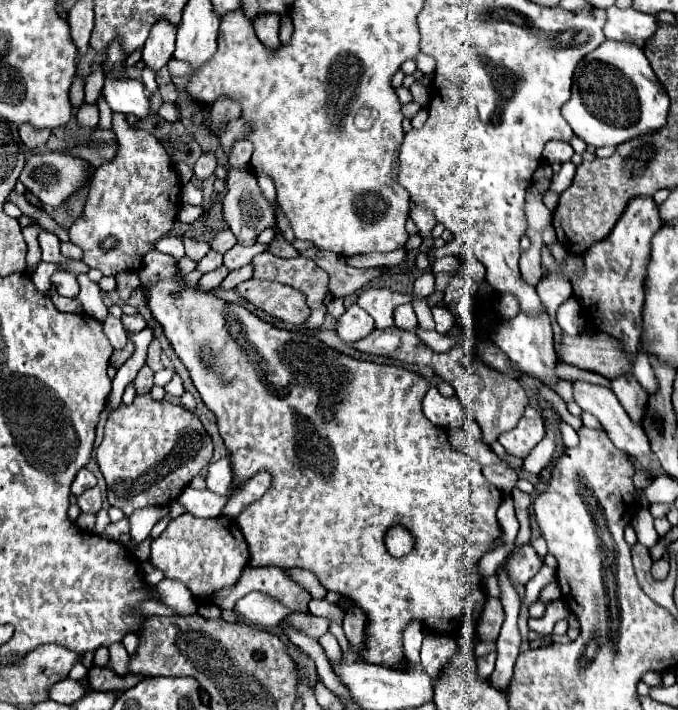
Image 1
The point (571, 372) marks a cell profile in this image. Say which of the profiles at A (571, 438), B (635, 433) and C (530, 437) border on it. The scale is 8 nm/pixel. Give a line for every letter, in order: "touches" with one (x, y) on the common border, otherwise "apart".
A: apart
B: touches (591, 382)
C: apart

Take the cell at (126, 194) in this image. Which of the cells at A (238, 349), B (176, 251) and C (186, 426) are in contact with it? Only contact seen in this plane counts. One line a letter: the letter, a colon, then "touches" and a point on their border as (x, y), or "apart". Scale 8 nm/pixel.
A: touches (143, 257)
B: touches (157, 239)
C: apart

